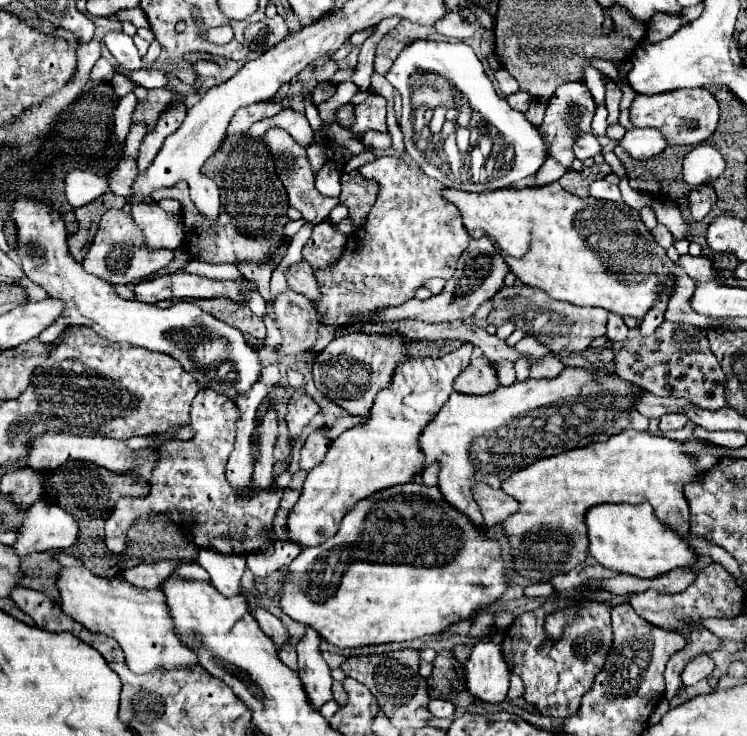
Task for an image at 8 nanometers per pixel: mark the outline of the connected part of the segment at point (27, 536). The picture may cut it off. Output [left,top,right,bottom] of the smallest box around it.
[13,499,79,555]

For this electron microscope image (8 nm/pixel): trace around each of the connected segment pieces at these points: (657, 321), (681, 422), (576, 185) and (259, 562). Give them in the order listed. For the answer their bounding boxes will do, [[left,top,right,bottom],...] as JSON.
[[639,293,669,337],[659,413,689,433],[559,163,609,197],[247,541,299,577]]

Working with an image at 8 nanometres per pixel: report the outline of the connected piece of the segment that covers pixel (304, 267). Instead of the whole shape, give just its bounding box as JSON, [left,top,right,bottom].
[287,261,319,299]

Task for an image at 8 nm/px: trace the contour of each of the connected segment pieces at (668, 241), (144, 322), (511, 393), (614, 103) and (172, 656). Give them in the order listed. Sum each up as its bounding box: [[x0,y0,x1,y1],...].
[[651,225,673,249],[13,197,263,401],[419,367,643,525],[605,77,623,125],[57,567,199,673]]

